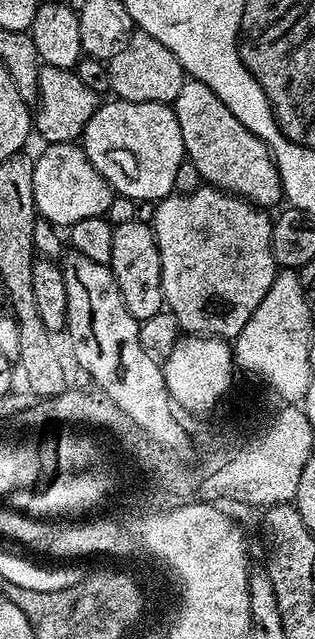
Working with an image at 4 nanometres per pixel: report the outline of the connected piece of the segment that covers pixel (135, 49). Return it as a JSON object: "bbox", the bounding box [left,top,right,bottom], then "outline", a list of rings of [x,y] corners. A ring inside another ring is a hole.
{"bbox":[106,31,186,102],"outline":[[[136,31],[122,51],[106,61],[111,92],[121,101],[175,102],[178,91],[182,91],[186,80],[184,69],[158,39]]]}

